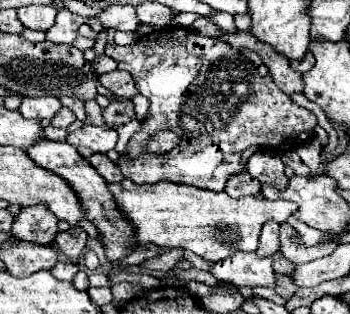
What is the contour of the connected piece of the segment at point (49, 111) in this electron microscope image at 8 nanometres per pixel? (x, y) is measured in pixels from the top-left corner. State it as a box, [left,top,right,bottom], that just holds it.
[19,96,61,118]

